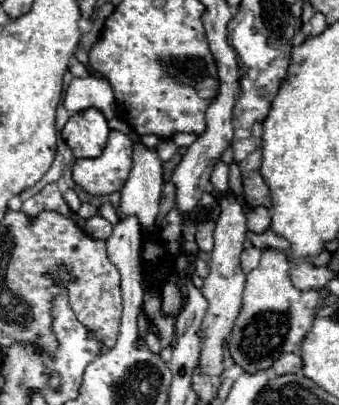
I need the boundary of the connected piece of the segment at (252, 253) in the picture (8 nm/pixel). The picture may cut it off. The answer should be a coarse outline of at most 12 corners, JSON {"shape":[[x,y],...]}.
{"shape":[[246,248],[240,262],[246,274],[258,266],[262,250]]}

